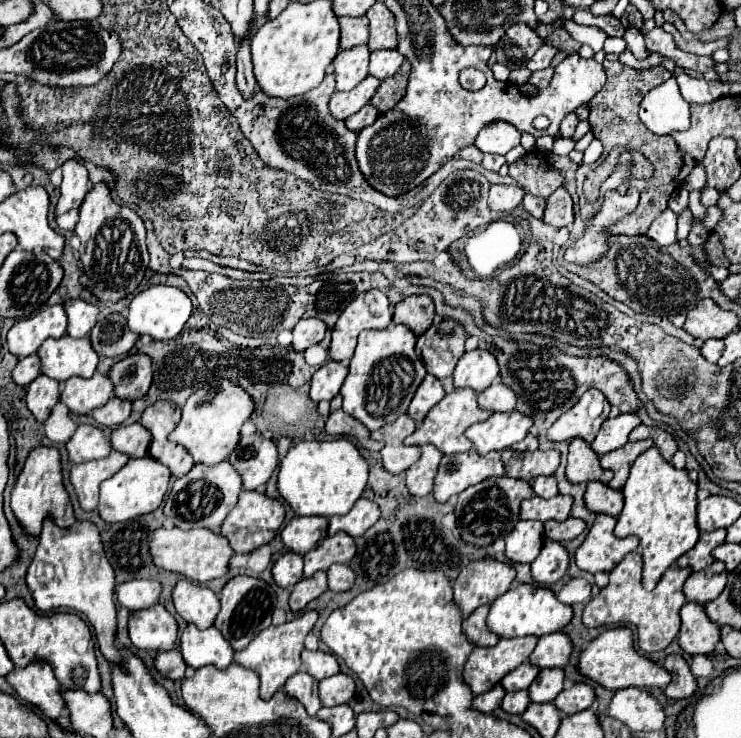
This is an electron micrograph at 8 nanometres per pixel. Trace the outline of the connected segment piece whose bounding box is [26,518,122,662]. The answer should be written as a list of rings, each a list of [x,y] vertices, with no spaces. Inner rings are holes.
[[[48,518],[48,522],[44,522],[34,560],[28,568],[26,584],[38,610],[52,612],[56,608],[72,608],[84,614],[96,632],[102,656],[108,662],[122,662],[120,650],[116,646],[118,620],[114,606],[114,570],[108,564],[108,558],[104,558],[100,534],[92,522],[80,522],[68,530],[58,530],[58,526]],[[38,562],[46,564],[39,566],[36,571]]]

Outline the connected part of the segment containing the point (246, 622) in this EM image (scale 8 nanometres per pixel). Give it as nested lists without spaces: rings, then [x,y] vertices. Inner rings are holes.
[[[234,576],[226,582],[226,586],[220,592],[222,610],[214,622],[214,626],[222,632],[222,636],[230,642],[234,650],[242,650],[250,644],[250,640],[270,626],[272,610],[276,606],[276,592],[260,578],[250,576]]]

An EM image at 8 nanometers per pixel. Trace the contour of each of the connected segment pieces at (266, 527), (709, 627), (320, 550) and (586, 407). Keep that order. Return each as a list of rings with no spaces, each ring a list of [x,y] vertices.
[[[244,490],[244,492],[240,492],[238,504],[226,516],[226,520],[220,528],[220,536],[224,536],[230,542],[230,548],[236,554],[248,554],[256,548],[268,544],[276,536],[282,522],[284,522],[284,506],[278,500],[272,500],[262,492],[246,492]]]
[[[688,602],[680,610],[682,616],[682,628],[678,634],[680,648],[690,654],[712,654],[716,642],[720,640],[720,628],[704,614],[704,608],[700,604]]]
[[[340,532],[322,540],[320,546],[304,554],[304,576],[310,578],[318,570],[328,570],[332,564],[348,564],[356,554],[354,538]]]
[[[588,390],[568,412],[564,412],[548,430],[550,442],[582,438],[592,444],[602,422],[608,418],[610,406],[600,390]]]

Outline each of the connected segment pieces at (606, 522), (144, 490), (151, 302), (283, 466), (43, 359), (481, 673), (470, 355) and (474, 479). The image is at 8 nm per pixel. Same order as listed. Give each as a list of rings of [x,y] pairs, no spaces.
[[[598,514],[594,526],[590,528],[586,540],[576,550],[576,566],[590,574],[610,572],[626,554],[638,548],[638,538],[616,538],[614,536],[616,518]]]
[[[144,456],[128,460],[120,472],[116,472],[114,476],[110,476],[100,484],[100,502],[98,502],[100,518],[104,522],[114,524],[154,512],[164,500],[164,494],[168,490],[168,480],[170,480],[170,470],[160,462],[156,462],[154,458]]]
[[[150,286],[148,290],[134,296],[128,314],[128,328],[132,328],[138,336],[148,334],[154,340],[166,342],[182,332],[186,320],[190,318],[190,312],[192,312],[192,302],[182,290],[172,286]]]
[[[328,440],[328,442],[298,442],[290,448],[290,452],[282,458],[278,470],[278,494],[290,504],[290,508],[298,516],[334,516],[334,514],[348,514],[354,502],[362,496],[362,490],[368,480],[368,462],[360,456],[358,448],[346,440]]]
[[[48,338],[38,350],[40,372],[48,378],[64,382],[72,376],[92,378],[98,364],[98,354],[92,350],[88,338]]]
[[[500,638],[500,642],[492,648],[474,648],[472,654],[468,656],[468,662],[464,664],[464,674],[462,674],[464,684],[468,684],[472,690],[472,696],[492,690],[508,672],[524,664],[532,654],[536,642],[538,638]]]
[[[472,350],[466,352],[456,368],[454,368],[454,388],[472,388],[476,394],[486,390],[492,380],[496,380],[500,368],[496,366],[496,358],[492,358],[486,350]]]
[[[468,450],[462,454],[446,454],[440,460],[432,494],[436,502],[444,504],[468,486],[474,486],[484,478],[492,476],[504,476],[500,452],[492,452],[486,456],[478,456],[476,450]]]

